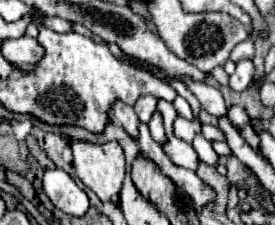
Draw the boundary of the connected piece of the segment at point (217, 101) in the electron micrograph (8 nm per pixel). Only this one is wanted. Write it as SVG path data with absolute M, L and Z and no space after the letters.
M182 76L180 80L188 86L188 90L190 90L192 94L196 94L196 98L198 98L200 104L202 104L202 108L204 108L208 114L212 114L212 116L216 116L216 118L228 116L228 108L226 108L224 96L222 96L222 92L220 92L218 88L206 84L206 82L194 82L194 80L188 78L188 76Z

